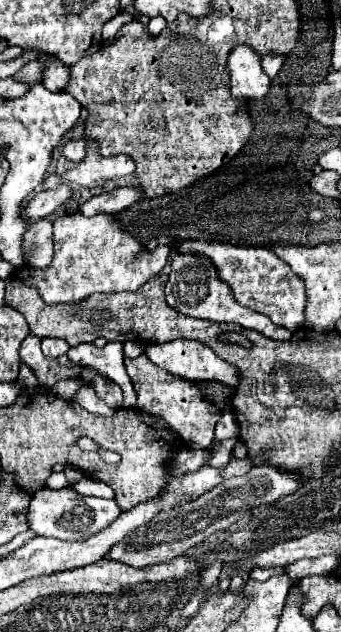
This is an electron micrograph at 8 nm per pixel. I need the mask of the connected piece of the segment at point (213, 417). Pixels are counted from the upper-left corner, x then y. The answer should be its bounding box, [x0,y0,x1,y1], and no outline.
[124,354,220,448]

